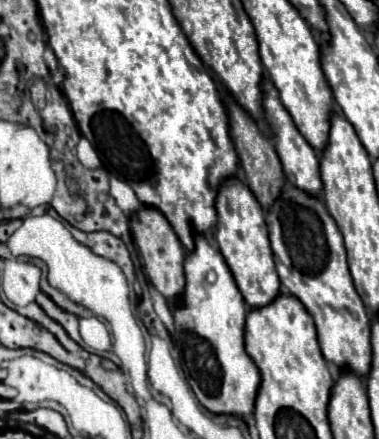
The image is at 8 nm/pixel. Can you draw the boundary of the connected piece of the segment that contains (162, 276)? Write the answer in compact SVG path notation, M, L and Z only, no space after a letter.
M142 207L140 211L130 213L128 219L152 285L168 299L168 303L174 303L174 299L182 295L184 289L184 253L186 253L184 245L180 245L180 239L176 237L174 229L168 225L166 217L154 207Z

